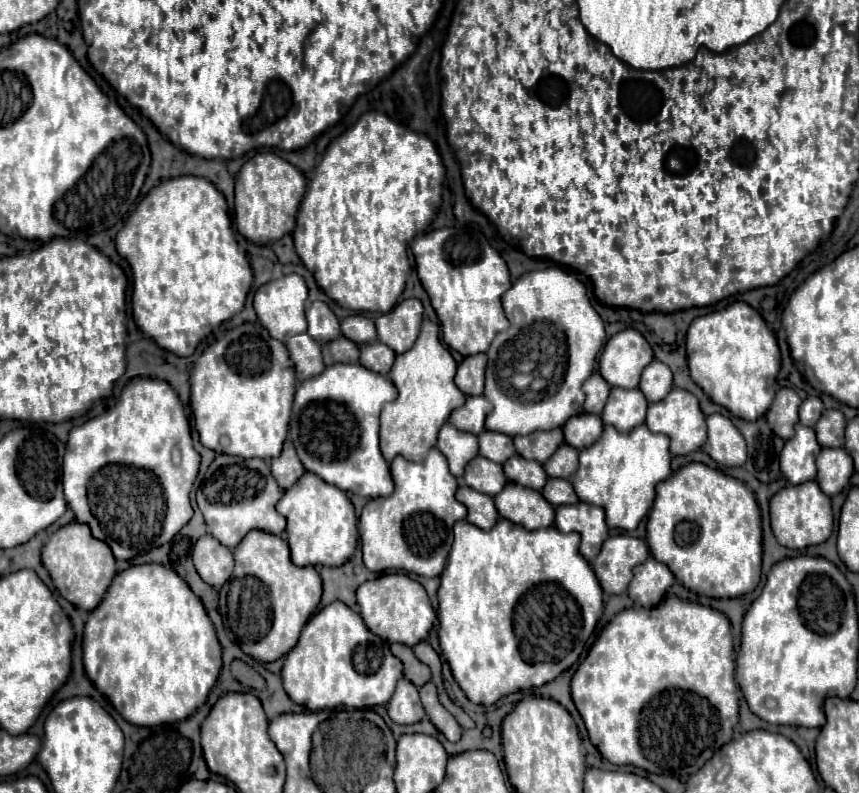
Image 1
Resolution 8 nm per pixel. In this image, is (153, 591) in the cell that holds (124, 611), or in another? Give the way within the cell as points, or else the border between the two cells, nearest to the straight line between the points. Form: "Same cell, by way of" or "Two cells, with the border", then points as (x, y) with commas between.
Same cell, by way of (136, 599)

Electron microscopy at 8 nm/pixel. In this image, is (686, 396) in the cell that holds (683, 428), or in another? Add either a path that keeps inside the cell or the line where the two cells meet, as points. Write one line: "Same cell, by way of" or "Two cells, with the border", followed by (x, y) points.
Same cell, by way of (688, 421)

